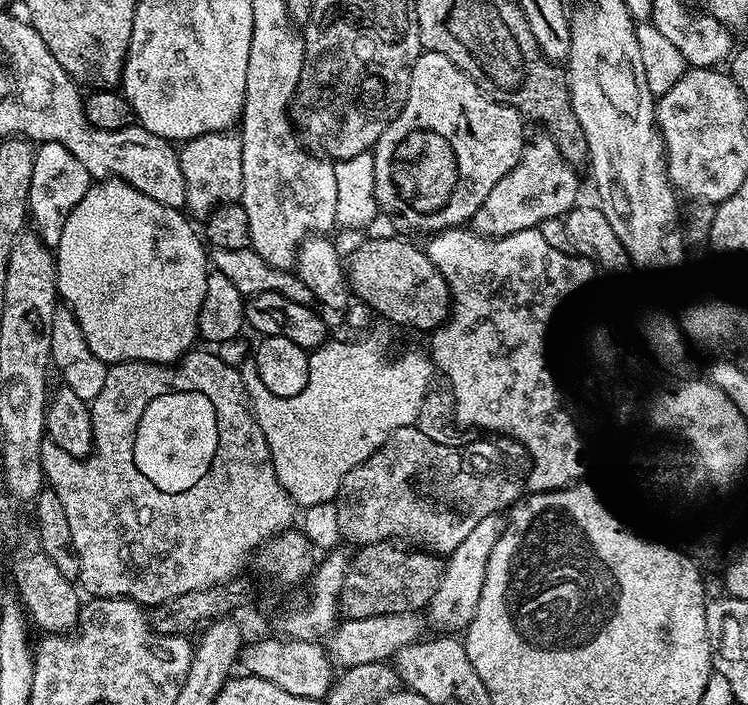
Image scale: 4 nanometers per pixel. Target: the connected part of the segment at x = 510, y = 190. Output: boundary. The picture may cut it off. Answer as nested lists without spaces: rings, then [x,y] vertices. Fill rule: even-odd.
[[[539,135],[525,143],[514,168],[504,178],[498,178],[498,186],[486,194],[486,202],[473,214],[470,227],[479,236],[509,236],[518,230],[537,227],[546,218],[563,217],[576,207],[576,195],[580,192],[577,169],[560,153],[551,136]]]

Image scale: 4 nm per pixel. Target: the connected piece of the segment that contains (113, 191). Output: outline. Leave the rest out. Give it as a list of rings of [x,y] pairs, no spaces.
[[[109,178],[97,180],[86,190],[82,202],[70,210],[66,218],[66,226],[62,226],[62,238],[54,246],[56,257],[56,290],[59,299],[74,314],[82,334],[86,338],[86,346],[94,352],[102,363],[109,366],[125,364],[131,360],[144,360],[147,364],[174,364],[180,357],[186,355],[198,340],[198,318],[202,310],[202,298],[206,298],[206,278],[210,271],[210,256],[201,233],[192,224],[193,221],[179,208],[162,206],[162,202],[154,202],[154,198],[146,198],[142,190],[134,190],[125,180]]]

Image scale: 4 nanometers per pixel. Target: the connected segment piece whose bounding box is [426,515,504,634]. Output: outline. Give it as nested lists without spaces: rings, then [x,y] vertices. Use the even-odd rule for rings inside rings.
[[[499,515],[487,516],[466,534],[466,539],[447,557],[440,573],[438,588],[430,598],[426,615],[428,624],[440,634],[456,634],[467,629],[474,618],[474,610],[478,610],[478,594],[482,590],[482,582],[486,574],[486,562],[490,558],[490,550],[504,529],[504,520]]]

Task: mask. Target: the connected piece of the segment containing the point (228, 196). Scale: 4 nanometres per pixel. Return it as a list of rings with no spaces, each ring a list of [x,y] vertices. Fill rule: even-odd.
[[[235,131],[211,132],[179,145],[184,208],[192,218],[207,218],[218,206],[235,204],[242,194],[242,142]]]

